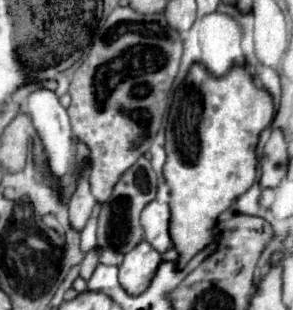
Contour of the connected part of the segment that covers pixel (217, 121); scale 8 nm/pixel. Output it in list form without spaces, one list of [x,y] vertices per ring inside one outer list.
[[[194,63],[186,75],[186,79],[178,85],[176,93],[174,93],[174,103],[172,103],[172,109],[170,109],[170,115],[168,115],[168,125],[166,125],[166,165],[164,165],[164,177],[168,177],[166,185],[170,187],[170,211],[172,211],[172,217],[170,217],[170,235],[172,235],[172,243],[176,245],[180,257],[178,257],[178,263],[180,267],[184,267],[184,263],[188,263],[200,249],[204,249],[212,239],[214,239],[214,227],[216,227],[216,219],[222,211],[226,211],[242,193],[246,193],[252,183],[256,181],[256,143],[258,143],[258,135],[264,127],[268,127],[274,119],[274,99],[272,95],[258,87],[254,77],[246,71],[246,65],[234,65],[226,75],[222,77],[216,77],[216,75],[210,75],[206,71],[204,65],[200,63]]]

